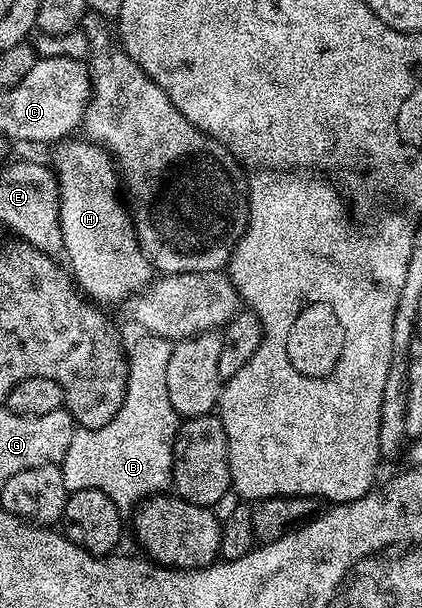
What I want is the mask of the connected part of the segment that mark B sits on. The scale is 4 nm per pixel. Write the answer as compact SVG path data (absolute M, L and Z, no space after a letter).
M143 333L128 350L128 388L124 404L108 424L95 430L75 429L72 444L60 463L64 476L64 488L68 492L76 490L99 490L104 492L123 512L130 512L145 498L171 489L174 481L174 438L178 435L180 419L168 400L168 356L172 349L169 338Z

